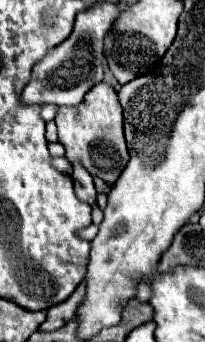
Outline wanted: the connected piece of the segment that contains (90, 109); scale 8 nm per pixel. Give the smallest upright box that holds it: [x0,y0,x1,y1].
[55,82,129,186]

